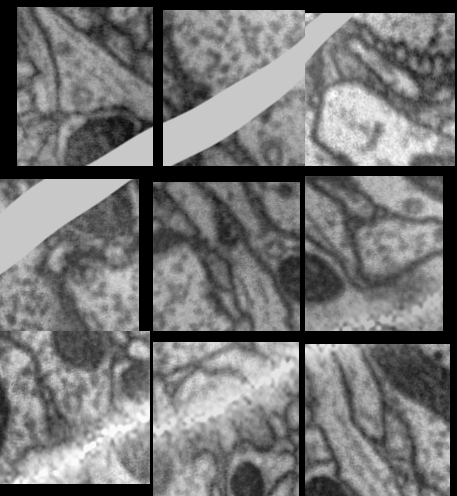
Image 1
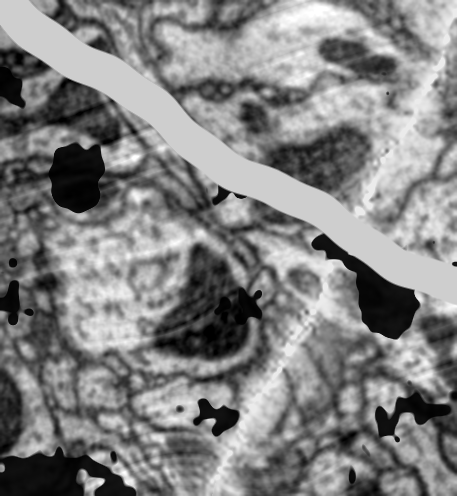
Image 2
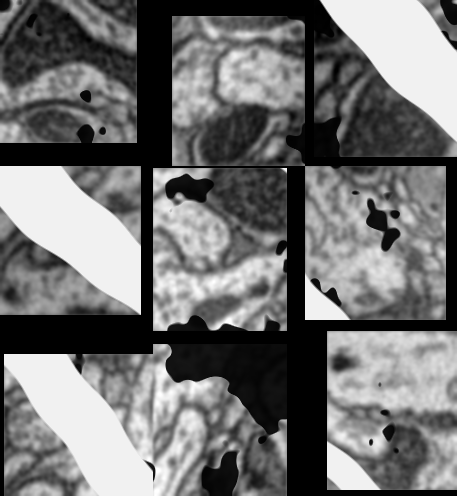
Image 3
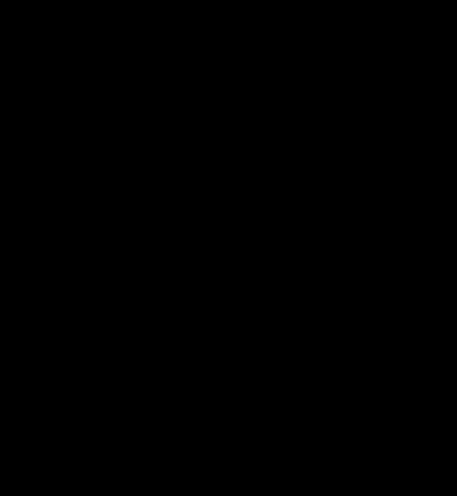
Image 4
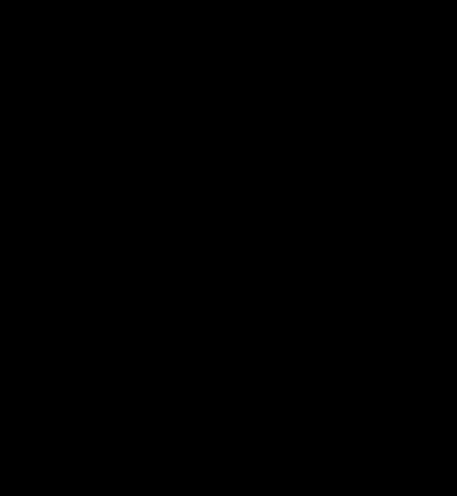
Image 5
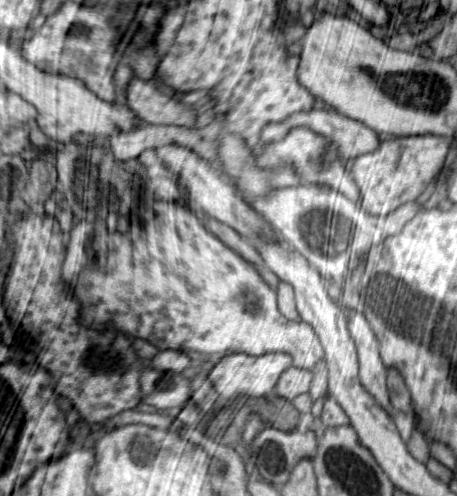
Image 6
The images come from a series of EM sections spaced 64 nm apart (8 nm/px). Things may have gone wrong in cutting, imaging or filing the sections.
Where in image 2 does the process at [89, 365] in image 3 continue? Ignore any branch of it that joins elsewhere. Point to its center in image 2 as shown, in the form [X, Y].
[97, 387]

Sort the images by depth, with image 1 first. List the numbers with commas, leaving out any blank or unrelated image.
1, 6, 2, 3

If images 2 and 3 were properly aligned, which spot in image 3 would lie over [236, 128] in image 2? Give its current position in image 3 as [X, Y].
[428, 458]

